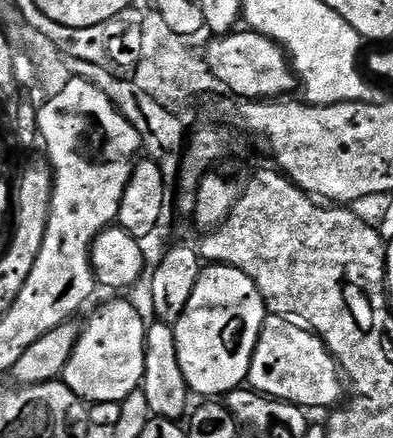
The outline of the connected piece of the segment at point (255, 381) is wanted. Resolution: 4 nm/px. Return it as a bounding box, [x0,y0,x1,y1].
[248,316,343,411]

